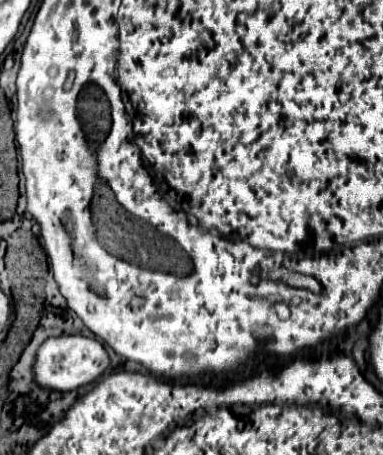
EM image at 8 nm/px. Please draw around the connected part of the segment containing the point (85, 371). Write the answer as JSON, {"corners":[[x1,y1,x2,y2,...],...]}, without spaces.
{"corners":[[58,336,58,338,48,338,38,348,32,372,34,372,34,382,40,388,70,392,74,388,94,382,108,368,108,364,110,364,108,354,98,340,86,336]]}

